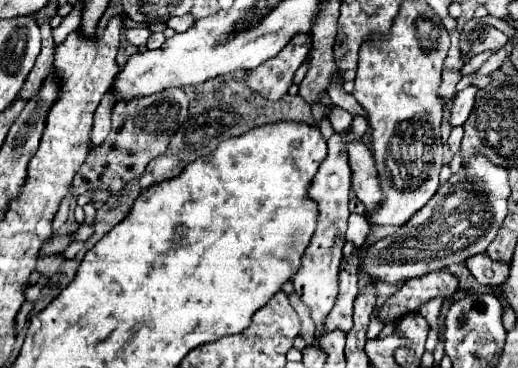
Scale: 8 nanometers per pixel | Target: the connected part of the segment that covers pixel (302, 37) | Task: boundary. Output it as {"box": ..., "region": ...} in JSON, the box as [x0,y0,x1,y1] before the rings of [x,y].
{"box":[244,33,312,101],"region":[[[298,33],[284,47],[280,57],[264,61],[264,65],[244,71],[244,81],[264,99],[278,101],[288,93],[296,69],[304,63],[312,46],[310,33]]]}

